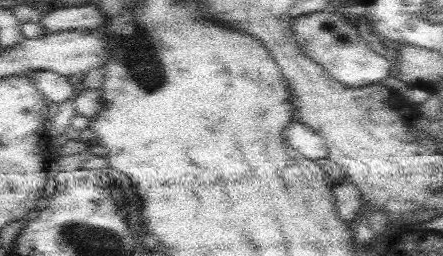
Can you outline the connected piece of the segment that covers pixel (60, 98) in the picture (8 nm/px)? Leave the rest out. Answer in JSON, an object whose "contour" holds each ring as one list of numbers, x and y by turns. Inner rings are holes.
{"contour":[[35,71,30,76,51,108,55,108,55,105,59,105,66,100,73,99,78,90,77,81,55,72]]}

